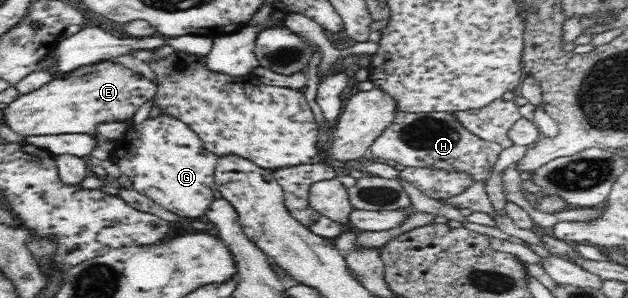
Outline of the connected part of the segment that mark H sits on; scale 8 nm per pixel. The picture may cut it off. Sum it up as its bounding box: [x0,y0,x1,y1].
[368,111,501,183]

